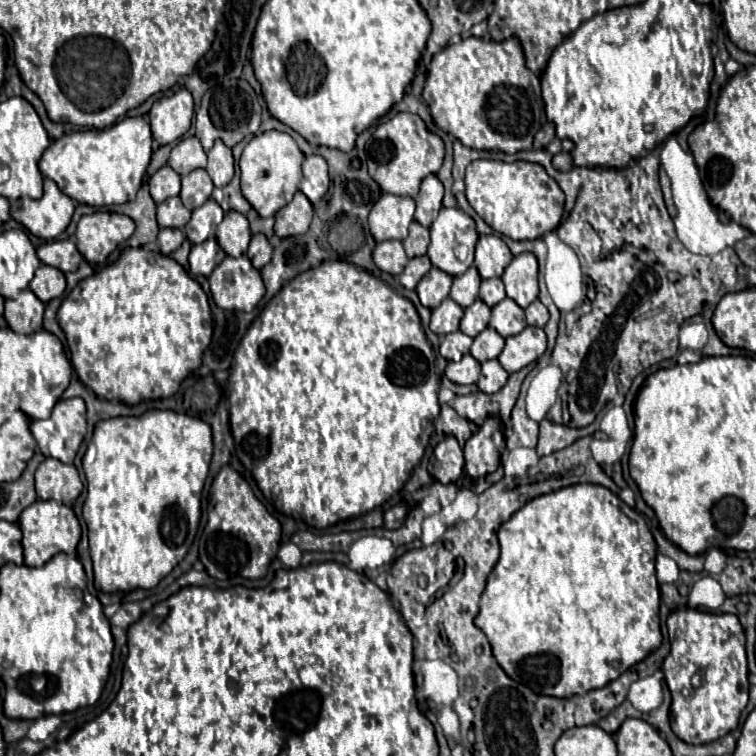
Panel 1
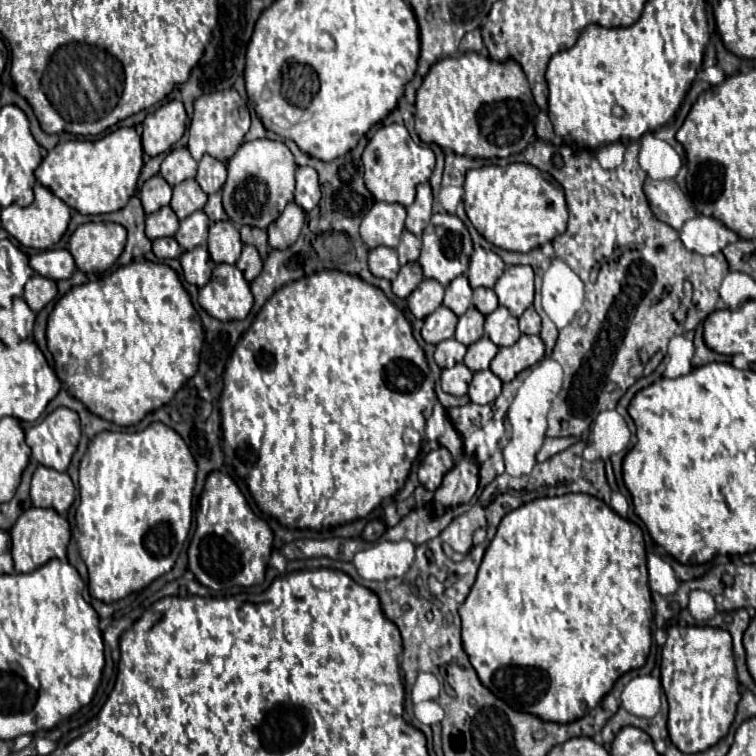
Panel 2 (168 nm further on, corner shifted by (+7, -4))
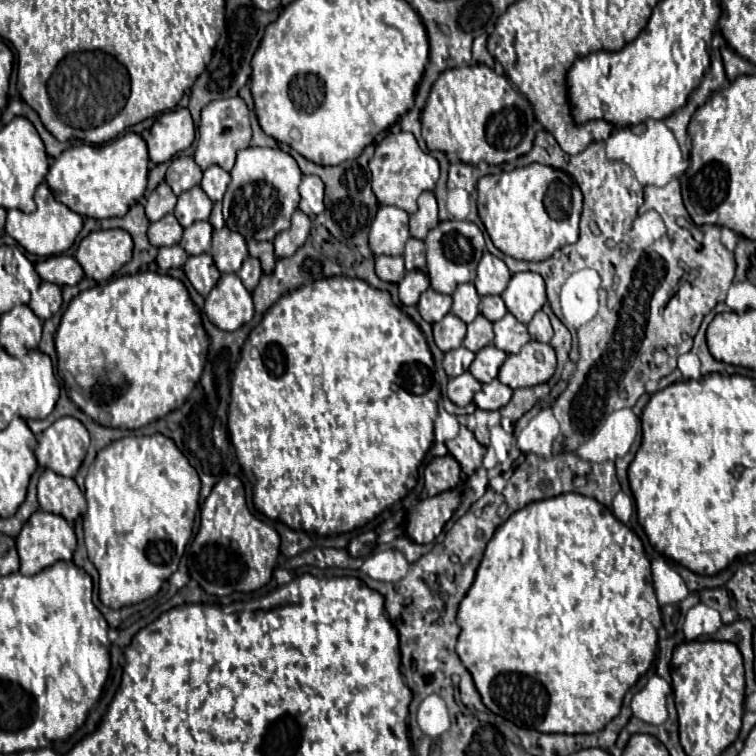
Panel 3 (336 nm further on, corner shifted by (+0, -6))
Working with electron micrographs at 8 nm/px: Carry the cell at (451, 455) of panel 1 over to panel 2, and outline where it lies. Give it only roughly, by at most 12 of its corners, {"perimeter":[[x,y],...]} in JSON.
{"perimeter":[[446,447],[430,451],[418,469],[420,483],[436,491],[454,461]]}

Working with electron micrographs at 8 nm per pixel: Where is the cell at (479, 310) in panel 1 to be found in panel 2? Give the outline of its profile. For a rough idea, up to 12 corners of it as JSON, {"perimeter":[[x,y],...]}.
{"perimeter":[[470,307],[456,325],[456,339],[464,345],[484,333],[484,315]]}

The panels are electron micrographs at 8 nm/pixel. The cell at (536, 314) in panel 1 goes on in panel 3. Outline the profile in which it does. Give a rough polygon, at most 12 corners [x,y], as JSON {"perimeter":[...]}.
{"perimeter":[[539,311],[531,319],[533,341],[549,343],[553,327],[549,317]]}

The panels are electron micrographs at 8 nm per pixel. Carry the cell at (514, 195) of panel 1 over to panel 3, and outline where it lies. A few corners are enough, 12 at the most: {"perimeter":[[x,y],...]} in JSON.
{"perimeter":[[531,163],[477,183],[479,217],[509,257],[579,239],[581,189]]}

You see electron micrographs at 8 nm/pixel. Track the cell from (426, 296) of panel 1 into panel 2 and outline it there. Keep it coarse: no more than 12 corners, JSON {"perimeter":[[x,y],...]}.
{"perimeter":[[424,279],[408,297],[416,319],[442,305],[444,287]]}

